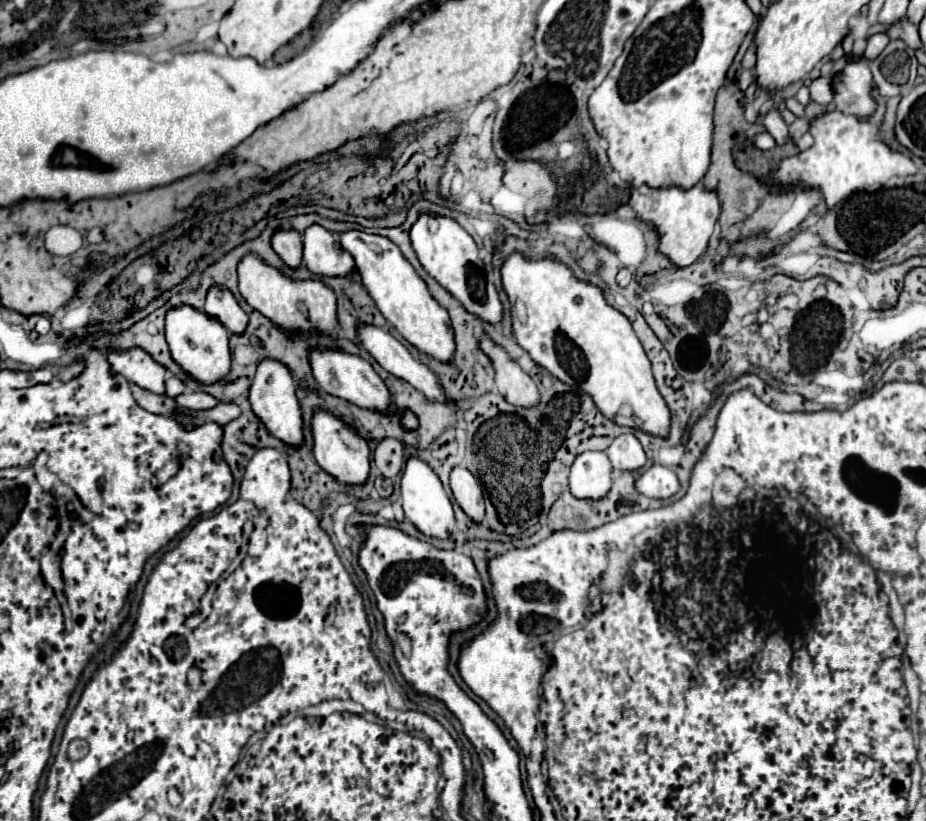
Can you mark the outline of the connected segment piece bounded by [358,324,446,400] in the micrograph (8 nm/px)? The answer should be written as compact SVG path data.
M360 324L358 342L376 358L376 362L384 370L406 380L408 384L418 388L426 398L446 400L444 390L440 388L434 372L428 366L416 362L406 350L406 346L402 346L390 332L384 332L382 328L376 328L372 324Z

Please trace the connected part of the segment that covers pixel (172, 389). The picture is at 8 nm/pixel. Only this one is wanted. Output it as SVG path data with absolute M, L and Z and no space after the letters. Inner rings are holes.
M169 377L165 381L166 394L172 398L182 394L185 389L185 384L176 377Z

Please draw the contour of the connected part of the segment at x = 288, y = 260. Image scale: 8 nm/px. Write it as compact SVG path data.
M280 230L274 234L272 248L286 266L298 268L302 264L302 238L296 230Z

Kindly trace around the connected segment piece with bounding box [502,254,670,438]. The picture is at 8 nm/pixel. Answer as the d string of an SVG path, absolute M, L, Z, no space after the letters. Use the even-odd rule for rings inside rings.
M512 254L512 256L508 256L506 264L502 266L502 286L504 286L504 290L506 290L508 298L510 298L510 304L512 304L512 328L514 328L514 336L516 336L518 344L530 354L530 358L532 358L536 364L540 364L542 368L546 368L546 370L548 370L550 374L554 374L560 382L564 382L564 384L568 384L568 386L572 386L572 388L578 388L578 390L590 394L592 400L594 400L594 404L596 404L596 408L598 408L608 420L612 420L612 422L616 422L616 424L620 424L620 426L628 426L628 428L632 428L632 430L642 430L642 432L648 432L648 434L652 434L652 436L668 438L668 434L670 434L670 408L668 408L666 400L662 398L662 394L660 394L658 388L656 388L656 382L654 382L654 376L652 376L652 368L650 368L650 360L648 360L648 356L644 354L644 348L642 348L636 332L632 330L632 324L628 322L628 318L626 318L624 314L620 314L616 308L612 308L612 306L606 304L600 288L576 280L574 274L570 272L570 268L566 268L562 262L556 262L556 260L552 260L552 258L544 258L544 260L532 262L532 260L526 260L522 254Z

